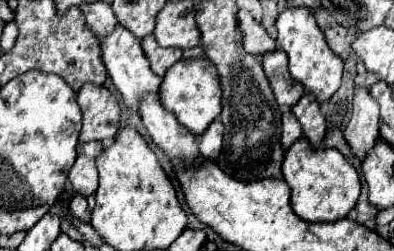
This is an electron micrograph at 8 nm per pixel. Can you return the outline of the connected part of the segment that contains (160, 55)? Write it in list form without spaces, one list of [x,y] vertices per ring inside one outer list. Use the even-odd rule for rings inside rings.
[[[153,36],[141,38],[141,48],[151,62],[151,70],[159,76],[165,76],[167,68],[173,66],[177,60],[181,60],[181,50],[179,48],[161,48]]]

